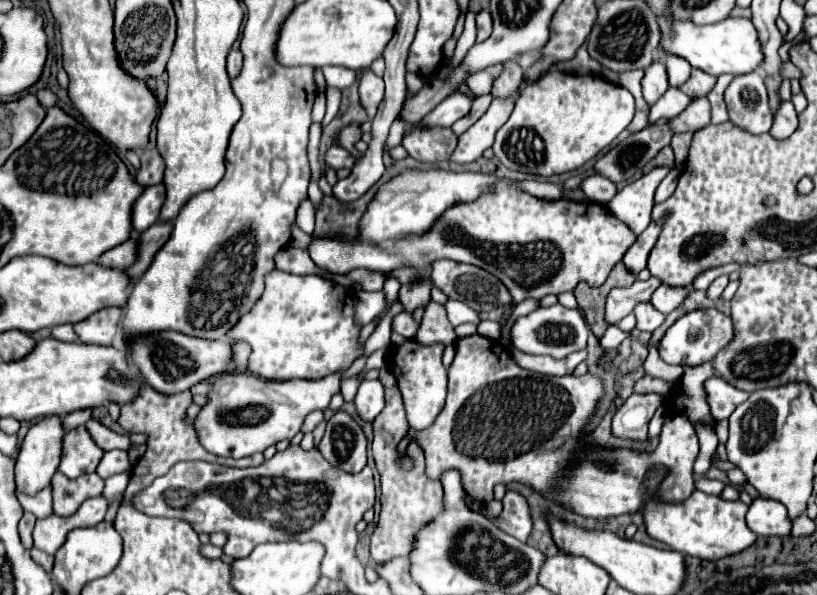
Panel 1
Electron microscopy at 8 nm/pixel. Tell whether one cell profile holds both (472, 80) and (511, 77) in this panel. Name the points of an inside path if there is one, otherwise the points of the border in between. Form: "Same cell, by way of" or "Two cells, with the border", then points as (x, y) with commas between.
Two cells, with the border (491, 94), (491, 89), (493, 88), (494, 82), (498, 79), (498, 76), (501, 76), (503, 64)

